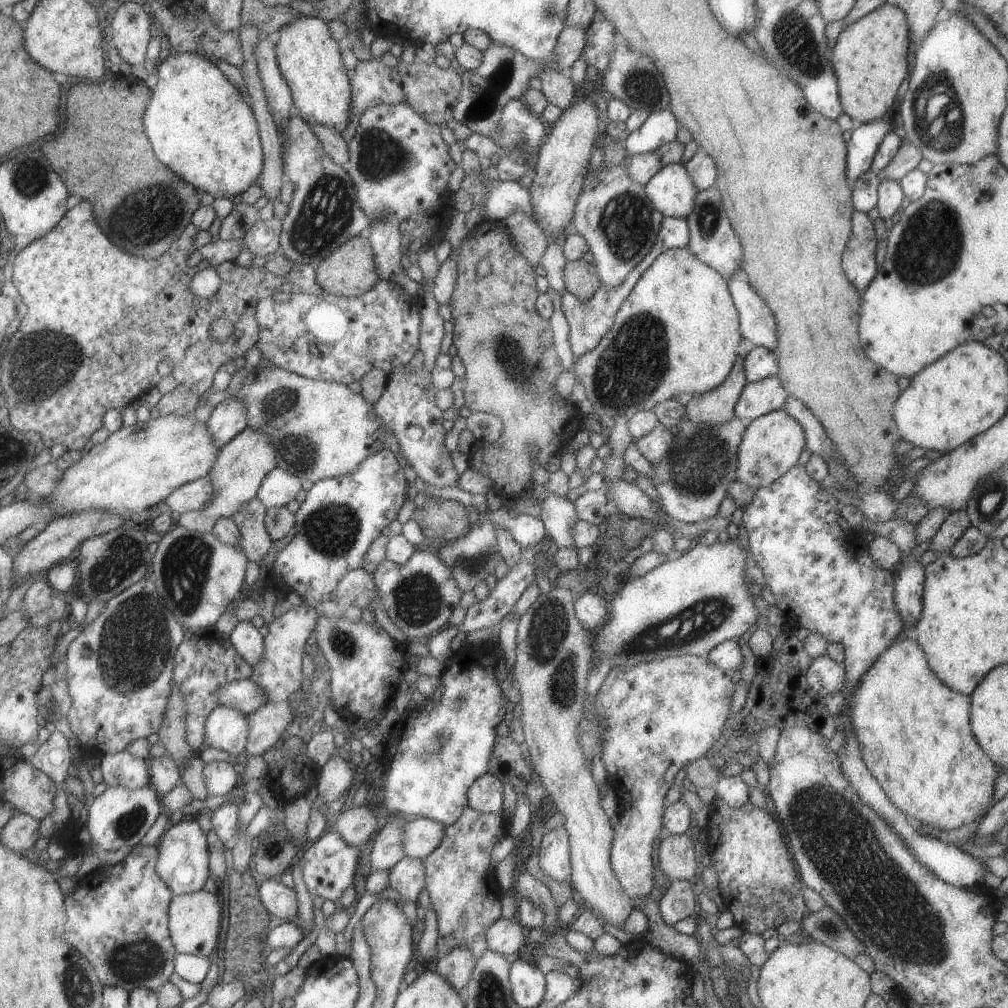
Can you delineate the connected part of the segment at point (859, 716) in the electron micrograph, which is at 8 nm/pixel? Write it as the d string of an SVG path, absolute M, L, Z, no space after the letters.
M904 639L893 642L886 648L879 658L869 667L869 670L861 677L858 687L850 695L850 704L848 705L848 715L850 716L850 727L857 739L860 751L862 752L863 762L867 765L870 773L880 784L881 790L887 795L887 798L903 813L906 814L912 823L933 827L939 831L955 830L961 826L967 826L971 822L977 822L991 807L991 796L993 796L993 782L997 778L997 770L992 761L978 745L970 727L970 695L956 693L948 686L941 684L939 679L933 674L925 660L925 654L921 647L911 639Z

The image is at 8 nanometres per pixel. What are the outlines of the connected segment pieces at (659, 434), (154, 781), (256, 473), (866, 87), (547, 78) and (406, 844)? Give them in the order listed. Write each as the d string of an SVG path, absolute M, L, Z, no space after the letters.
M658 422L649 434L641 437L634 445L652 465L656 465L665 456L669 456L669 450L673 446L673 432Z
M167 754L147 759L150 785L159 797L167 794L175 785L180 784L180 768Z
M245 427L229 442L219 448L218 457L213 468L208 472L212 482L210 502L194 511L187 511L179 515L178 523L195 532L209 532L217 517L231 517L242 504L255 497L262 478L276 467L276 452L271 439L260 430Z
M885 2L869 14L845 25L836 38L832 48L831 66L836 76L837 92L842 112L847 114L854 124L866 123L887 118L891 104L895 102L895 92L903 87L910 70L910 40L905 13L896 6Z
M544 68L537 78L540 80L540 91L546 102L560 109L566 109L578 96L566 72Z
M427 817L407 818L402 830L402 849L411 858L424 859L441 844L444 825Z

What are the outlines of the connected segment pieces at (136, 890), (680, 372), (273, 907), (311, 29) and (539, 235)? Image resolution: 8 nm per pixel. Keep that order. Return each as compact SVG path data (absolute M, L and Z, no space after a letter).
M137 843L123 860L116 862L106 872L89 875L80 881L69 896L64 897L66 923L63 936L73 950L94 968L103 986L120 986L127 992L137 987L145 987L157 993L174 971L173 959L176 950L169 936L167 912L173 894L155 870L157 855L157 843Z
M686 248L664 250L649 265L649 268L639 276L634 286L631 287L627 298L621 302L615 313L613 324L601 337L597 346L594 349L584 352L580 357L574 356L573 374L577 382L583 385L586 400L591 404L595 416L607 416L607 418L612 419L617 416L626 416L629 420L635 410L652 410L657 403L666 401L667 399L679 399L680 397L687 399L690 396L700 395L718 387L727 378L729 371L738 357L737 346L739 346L741 338L737 309L730 297L726 280L718 272L709 268L709 266L700 263Z
M269 878L259 879L257 885L257 896L271 916L277 916L279 920L296 920L297 898L292 888Z
M297 15L292 23L278 28L274 35L276 61L289 87L297 114L307 123L322 124L334 128L338 133L347 126L347 108L351 102L349 72L345 70L337 41L331 36L326 22L319 17Z
M516 211L507 218L507 230L514 247L531 265L540 265L541 255L545 252L549 240L541 227L521 211Z

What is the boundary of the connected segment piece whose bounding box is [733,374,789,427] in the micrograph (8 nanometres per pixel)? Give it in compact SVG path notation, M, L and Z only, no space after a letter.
M769 375L767 378L747 383L735 401L733 414L746 427L754 418L781 409L788 397L779 377Z

